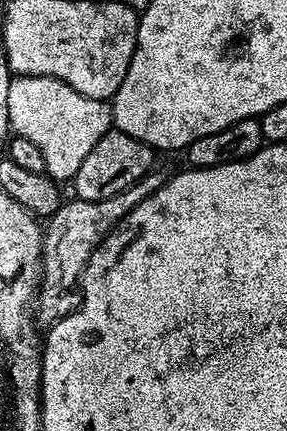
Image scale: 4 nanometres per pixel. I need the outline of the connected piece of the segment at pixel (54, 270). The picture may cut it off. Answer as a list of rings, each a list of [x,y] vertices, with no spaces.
[[[150,171],[133,187],[115,193],[115,197],[103,197],[103,201],[66,198],[61,208],[44,220],[41,236],[41,285],[37,288],[35,304],[35,318],[42,328],[52,327],[77,310],[81,274],[85,272],[91,253],[95,253],[106,235],[129,216],[139,201],[151,197],[151,193],[161,188],[163,175],[159,171]]]

